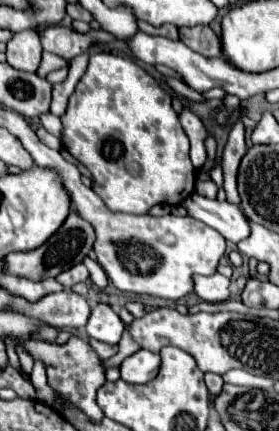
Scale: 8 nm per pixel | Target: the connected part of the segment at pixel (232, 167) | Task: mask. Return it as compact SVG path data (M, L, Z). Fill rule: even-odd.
M237 120L229 132L227 138L227 146L223 150L223 160L221 160L221 168L223 168L223 176L225 176L225 192L227 192L227 200L231 204L239 204L239 194L237 194L237 168L239 162L243 158L243 154L247 152L247 144L245 144L245 126L241 120Z

